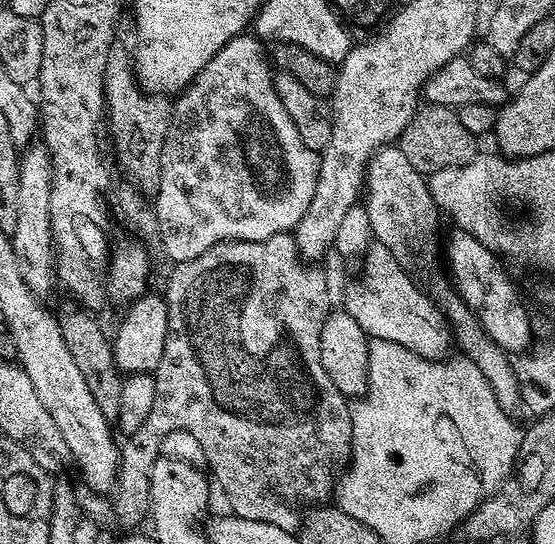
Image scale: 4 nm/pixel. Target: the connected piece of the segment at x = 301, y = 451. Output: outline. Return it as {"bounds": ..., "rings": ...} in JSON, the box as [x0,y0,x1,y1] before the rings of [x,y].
{"bounds":[113,232,354,528],"rings":[[[287,232],[284,234],[277,234],[272,236],[268,240],[260,240],[259,242],[217,242],[212,248],[208,248],[208,252],[204,252],[200,256],[196,256],[191,262],[180,262],[173,267],[174,275],[170,278],[170,294],[174,297],[175,306],[172,306],[172,310],[179,314],[182,319],[179,320],[178,326],[182,331],[179,334],[171,333],[168,338],[168,344],[164,348],[162,353],[162,359],[158,365],[157,371],[154,374],[154,383],[156,384],[156,400],[152,404],[152,412],[148,412],[148,420],[144,420],[144,424],[140,424],[140,428],[136,428],[136,432],[125,435],[124,441],[120,446],[120,459],[118,466],[118,480],[116,483],[117,493],[113,495],[114,498],[114,514],[123,522],[124,525],[130,526],[126,528],[134,528],[138,521],[142,517],[147,517],[150,514],[150,469],[152,464],[160,456],[160,451],[163,449],[164,443],[169,439],[170,433],[173,430],[190,430],[192,436],[196,436],[196,440],[200,440],[200,448],[204,448],[204,454],[206,456],[206,466],[208,467],[209,473],[212,475],[213,481],[222,489],[222,494],[226,497],[226,502],[228,505],[229,513],[235,514],[238,518],[244,518],[246,520],[260,520],[261,522],[271,521],[272,514],[270,514],[270,502],[310,502],[306,504],[318,504],[323,500],[329,499],[331,497],[332,491],[336,486],[336,475],[339,473],[340,467],[350,458],[350,448],[354,441],[352,436],[352,406],[348,401],[347,395],[343,394],[341,390],[338,389],[338,385],[330,379],[328,372],[324,368],[324,364],[320,360],[320,332],[324,328],[324,320],[329,316],[332,303],[330,303],[330,290],[326,287],[326,278],[322,274],[317,274],[314,270],[305,270],[304,259],[298,252],[298,246],[294,242],[293,233]]]}

